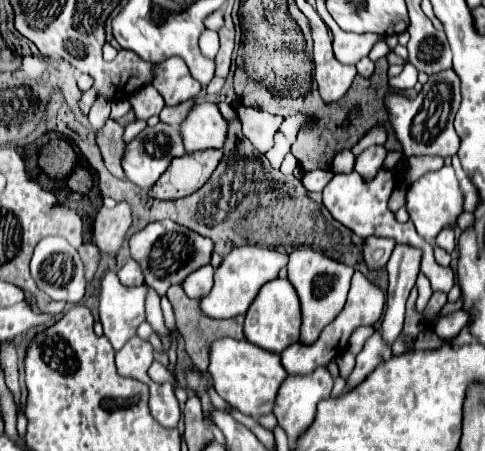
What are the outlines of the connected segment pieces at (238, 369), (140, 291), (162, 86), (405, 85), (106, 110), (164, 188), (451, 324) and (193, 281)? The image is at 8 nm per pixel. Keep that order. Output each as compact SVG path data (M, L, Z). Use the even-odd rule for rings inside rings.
M224 337L224 339L216 339L210 345L208 357L210 357L208 373L212 377L212 385L224 401L228 401L240 413L250 415L254 419L272 413L272 399L276 397L280 383L286 379L286 371L280 363L278 353L264 351L248 341Z
M106 271L100 279L100 321L104 335L112 343L114 351L136 335L136 329L144 319L144 291L148 287L126 287L118 281L116 273Z
M166 59L156 63L152 85L164 97L166 105L178 105L198 95L200 83L192 79L186 63L182 59Z
M406 63L402 73L398 77L390 79L390 87L394 87L394 89L410 89L410 87L416 85L416 81L418 81L416 67L412 63Z
M98 97L93 103L90 112L88 114L88 119L95 130L100 130L104 123L109 118L111 111L111 101Z
M204 149L172 159L170 167L148 189L148 195L156 199L180 199L192 195L192 191L198 191L208 181L220 159L220 149Z
M454 311L454 313L448 313L448 315L442 315L436 325L434 325L434 331L440 339L450 339L454 335L460 333L460 329L468 323L468 315L464 315L464 311Z
M204 265L198 271L194 271L192 275L188 275L182 281L182 289L188 297L192 299L200 299L200 295L206 295L212 289L212 275L214 275L214 267L212 265Z

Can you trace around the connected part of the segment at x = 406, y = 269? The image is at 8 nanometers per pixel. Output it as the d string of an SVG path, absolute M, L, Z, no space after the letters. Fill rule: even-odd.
M396 245L386 265L390 285L386 297L386 313L382 317L380 331L384 335L384 341L388 341L390 345L396 341L396 337L402 331L404 305L420 273L420 259L422 259L422 249L410 245Z

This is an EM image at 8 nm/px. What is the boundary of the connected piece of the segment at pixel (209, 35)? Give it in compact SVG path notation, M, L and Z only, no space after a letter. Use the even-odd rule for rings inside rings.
M204 29L199 38L199 46L206 57L214 57L218 53L218 35L214 31Z

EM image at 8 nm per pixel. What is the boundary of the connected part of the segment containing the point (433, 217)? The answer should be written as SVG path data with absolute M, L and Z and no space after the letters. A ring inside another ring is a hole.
M444 165L442 169L430 171L422 175L418 181L410 183L410 187L406 189L406 211L418 235L424 237L428 243L434 241L434 237L440 233L442 227L454 225L456 217L462 213L462 193L456 183L454 169L450 165Z

